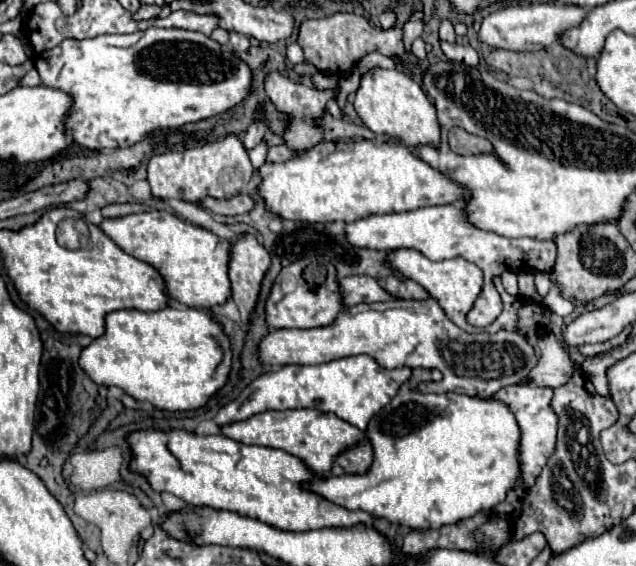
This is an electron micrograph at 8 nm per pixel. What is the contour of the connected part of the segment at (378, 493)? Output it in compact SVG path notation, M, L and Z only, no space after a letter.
M412 377L400 387L400 393L390 405L370 421L366 437L370 439L376 461L366 475L344 475L344 477L322 477L320 481L306 485L314 493L328 501L342 505L350 511L366 511L378 519L390 523L408 525L412 529L438 529L474 517L476 513L492 511L504 503L512 489L520 487L522 465L520 465L520 427L504 401L468 397L460 393L422 393L418 391L420 377Z

